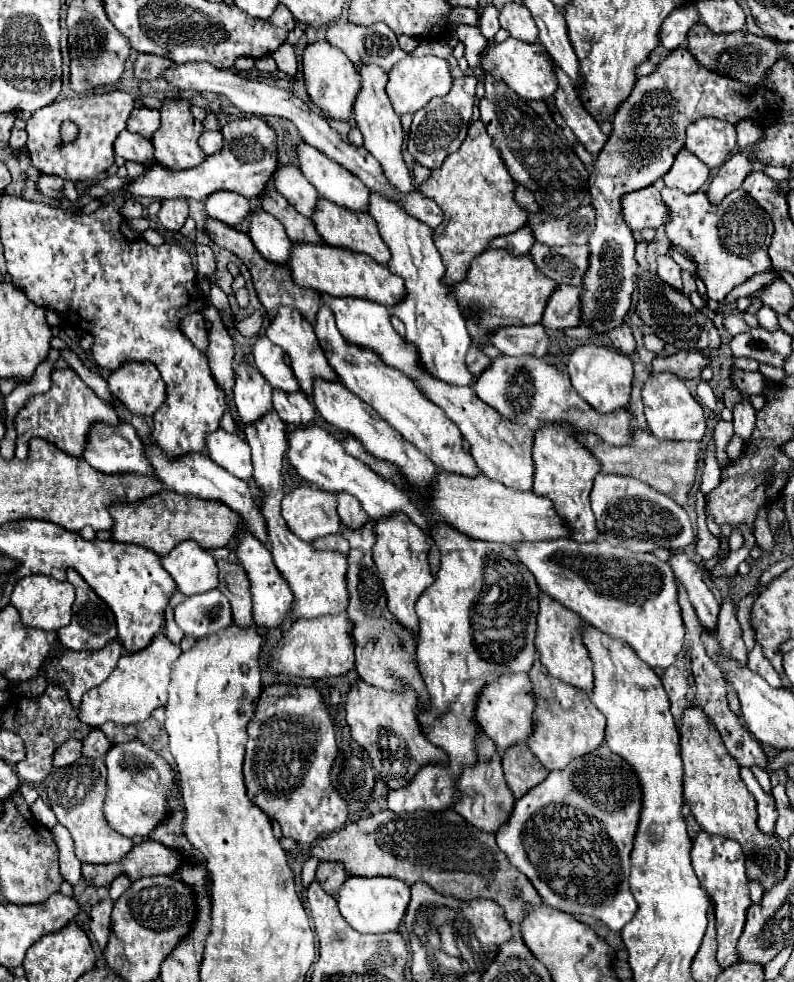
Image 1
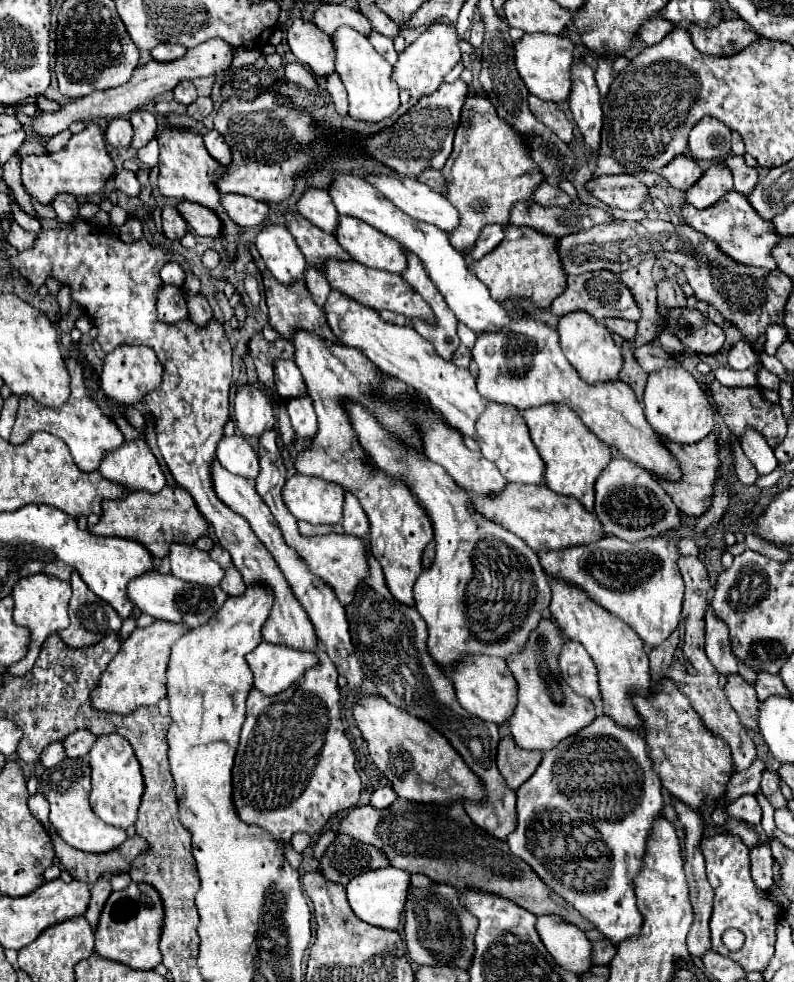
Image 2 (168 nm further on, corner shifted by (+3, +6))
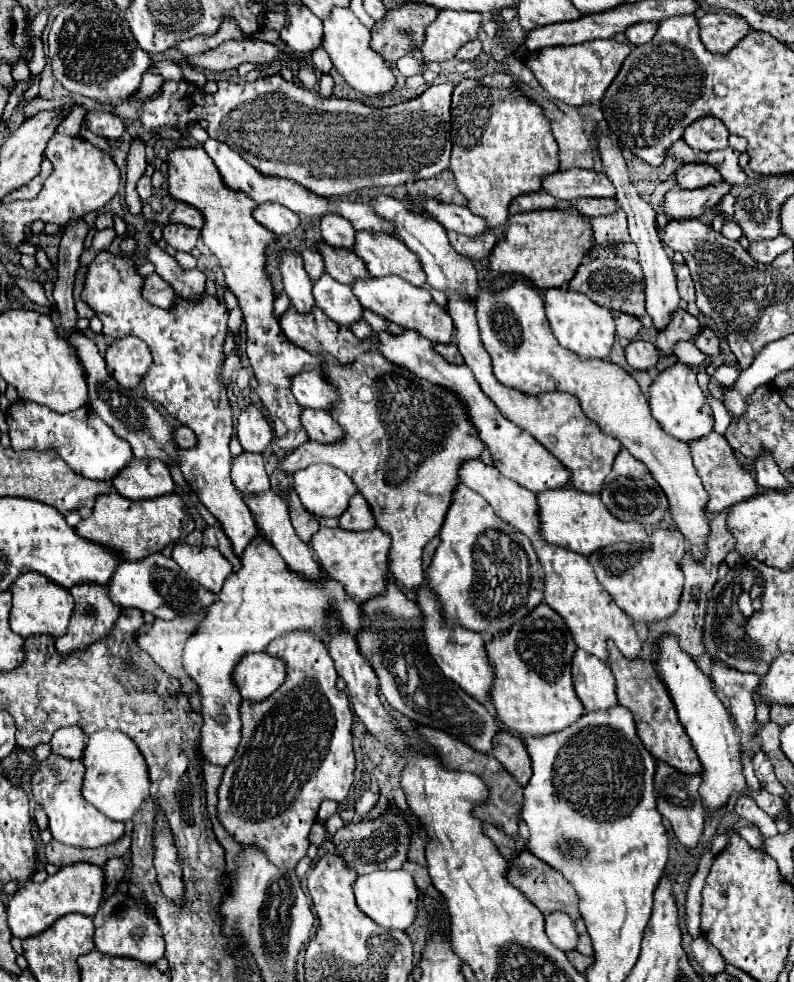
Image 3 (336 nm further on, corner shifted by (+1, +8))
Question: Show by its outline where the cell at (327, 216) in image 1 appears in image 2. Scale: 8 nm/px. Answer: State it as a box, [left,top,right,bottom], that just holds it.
[336,216,406,274]

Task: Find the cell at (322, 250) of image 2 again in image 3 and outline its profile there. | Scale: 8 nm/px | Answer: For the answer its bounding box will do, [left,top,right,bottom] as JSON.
[318,240,368,286]

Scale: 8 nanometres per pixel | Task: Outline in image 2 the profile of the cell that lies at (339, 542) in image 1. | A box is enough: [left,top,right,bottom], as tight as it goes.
[298,522,344,536]

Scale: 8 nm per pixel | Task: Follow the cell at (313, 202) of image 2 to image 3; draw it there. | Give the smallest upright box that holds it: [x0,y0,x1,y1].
[320,214,356,248]

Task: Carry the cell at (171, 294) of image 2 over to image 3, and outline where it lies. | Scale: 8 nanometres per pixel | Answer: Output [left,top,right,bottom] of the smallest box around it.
[144,274,176,310]

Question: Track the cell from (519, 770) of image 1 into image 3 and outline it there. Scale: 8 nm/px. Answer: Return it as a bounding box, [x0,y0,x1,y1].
[492,730,532,786]

